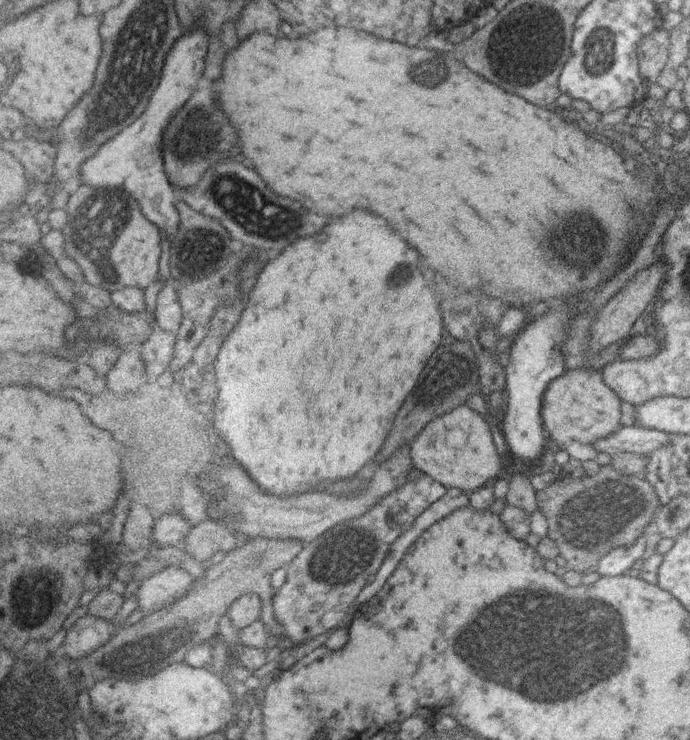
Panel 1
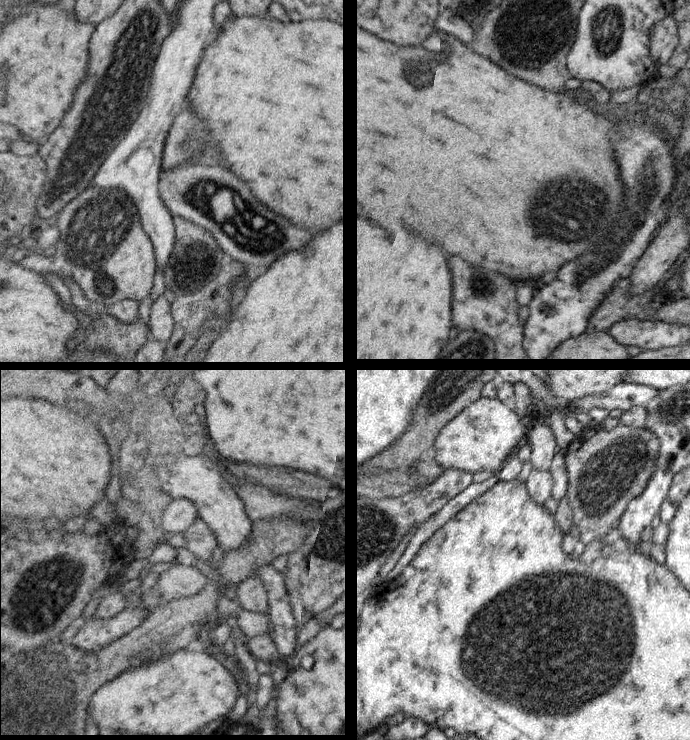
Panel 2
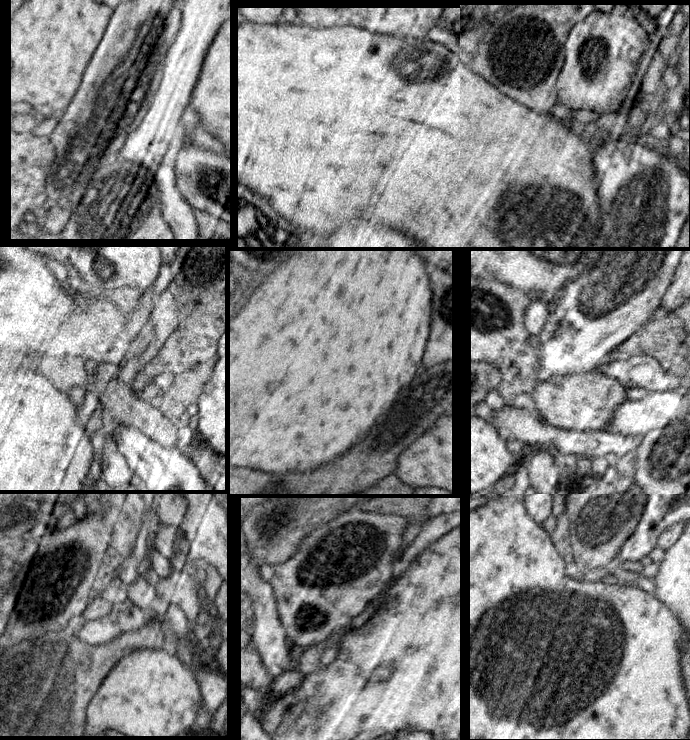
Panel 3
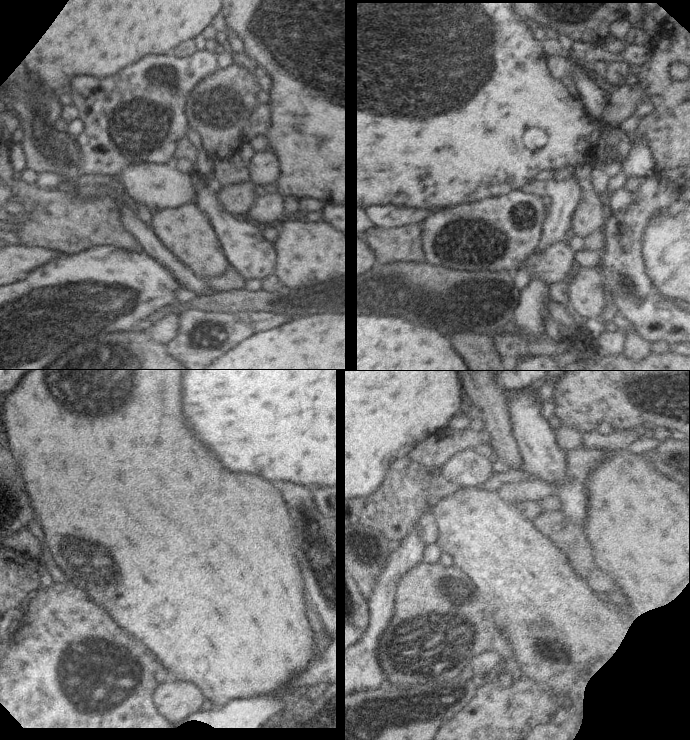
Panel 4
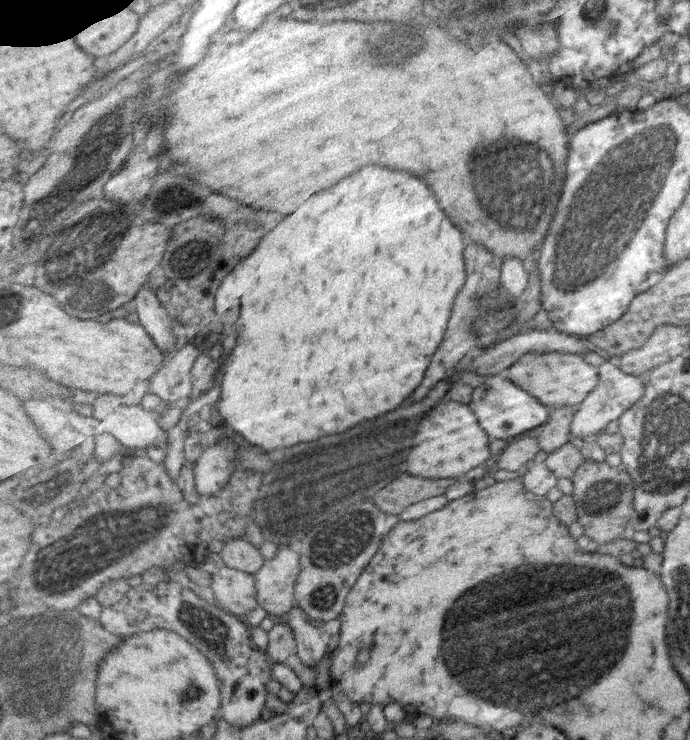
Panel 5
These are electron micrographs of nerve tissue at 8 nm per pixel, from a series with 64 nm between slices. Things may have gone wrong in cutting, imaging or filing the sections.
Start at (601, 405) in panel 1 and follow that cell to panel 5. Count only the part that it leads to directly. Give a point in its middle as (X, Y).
(563, 381)

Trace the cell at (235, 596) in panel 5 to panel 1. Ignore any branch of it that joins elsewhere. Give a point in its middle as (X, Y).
(174, 584)

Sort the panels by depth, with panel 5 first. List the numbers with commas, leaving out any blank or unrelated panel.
5, 4, 3, 2, 1

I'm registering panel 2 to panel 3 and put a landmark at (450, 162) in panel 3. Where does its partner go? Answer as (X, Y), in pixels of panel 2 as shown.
(455, 144)

